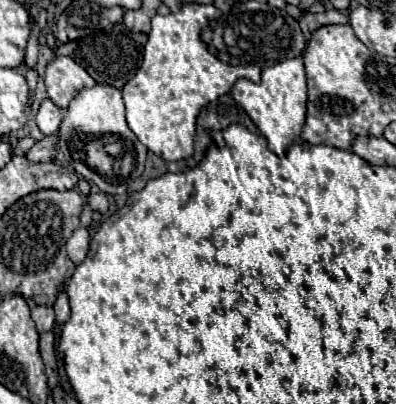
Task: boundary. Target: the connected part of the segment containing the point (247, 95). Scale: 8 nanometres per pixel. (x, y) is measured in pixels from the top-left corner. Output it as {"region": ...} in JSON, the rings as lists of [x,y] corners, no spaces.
{"region":[[[302,56],[278,62],[270,68],[262,70],[262,80],[256,84],[252,80],[240,78],[234,88],[232,88],[232,98],[246,110],[246,114],[252,118],[252,122],[258,126],[258,130],[262,132],[262,136],[268,140],[268,148],[274,154],[284,154],[286,148],[294,142],[300,140],[300,132],[304,126],[304,118],[306,118],[306,74],[304,74],[304,62]]]}

